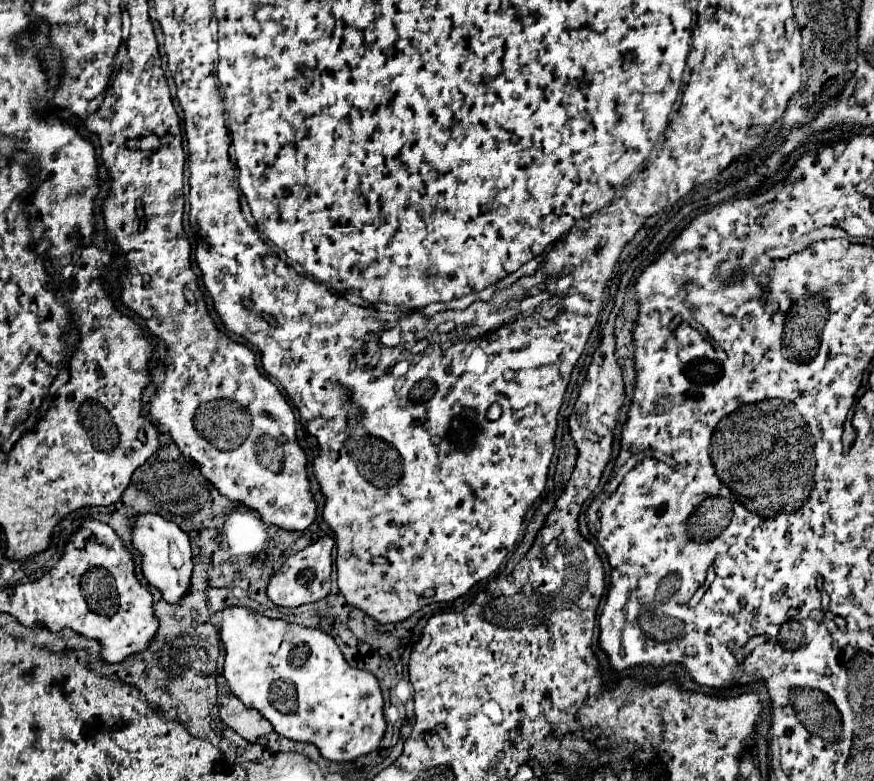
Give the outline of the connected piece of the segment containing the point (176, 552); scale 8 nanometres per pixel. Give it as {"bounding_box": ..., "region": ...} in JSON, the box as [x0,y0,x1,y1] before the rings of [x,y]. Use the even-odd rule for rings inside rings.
{"bounding_box":[131,514,193,602],"region":[[[135,514],[131,516],[135,526],[131,526],[131,544],[141,556],[141,570],[149,586],[155,586],[167,602],[177,602],[189,588],[189,578],[193,570],[189,536],[175,524],[159,514]]]}

